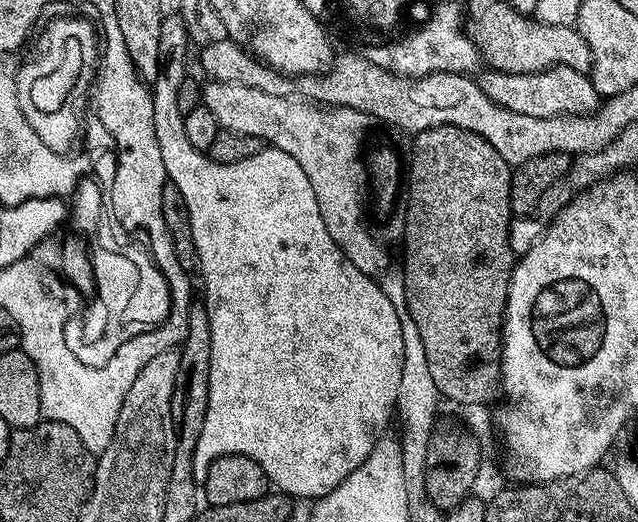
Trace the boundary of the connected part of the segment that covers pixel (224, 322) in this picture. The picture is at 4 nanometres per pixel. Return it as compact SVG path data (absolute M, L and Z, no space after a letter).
M180 16L162 17L159 32L159 72L157 79L151 84L153 96L153 119L155 120L155 140L159 143L159 152L163 155L165 177L178 186L186 204L187 216L190 218L191 236L194 237L194 252L197 254L197 265L201 282L205 285L203 301L211 320L211 376L209 377L209 399L207 400L207 416L203 420L203 432L199 432L199 444L195 444L193 457L193 478L198 484L204 483L207 468L219 456L238 454L251 456L259 468L268 476L270 483L280 493L293 500L309 498L316 500L327 496L367 456L371 456L371 448L386 433L389 417L392 419L396 411L396 390L399 378L403 373L403 335L399 318L391 300L381 290L380 285L370 275L359 272L347 256L331 240L331 232L327 232L327 224L323 224L323 216L319 216L319 204L315 200L315 191L311 188L311 180L299 168L299 163L287 156L287 152L272 148L263 148L255 156L247 156L247 160L239 160L239 164L219 164L208 153L191 148L191 140L187 140L187 132L183 128L185 116L183 106L177 103L177 89L185 82L185 65L188 64L189 33Z

